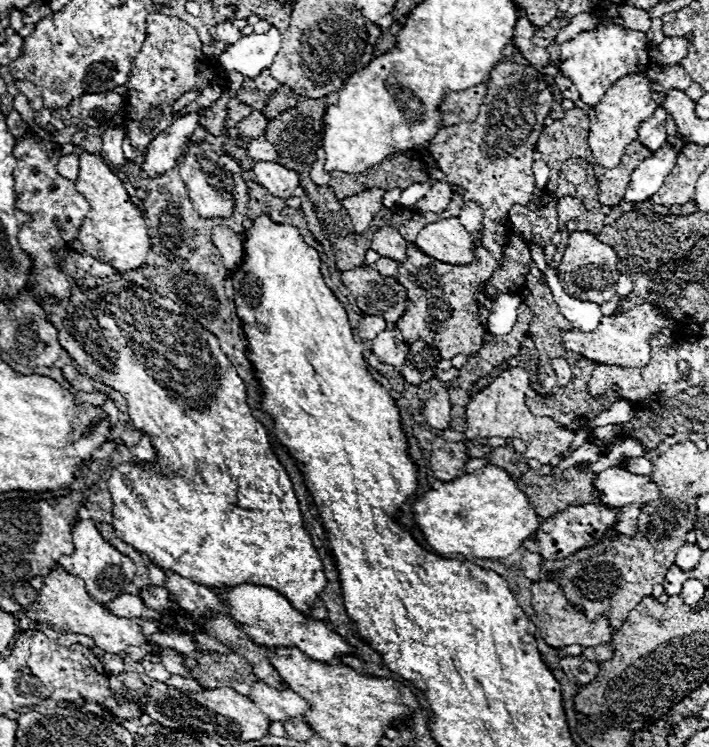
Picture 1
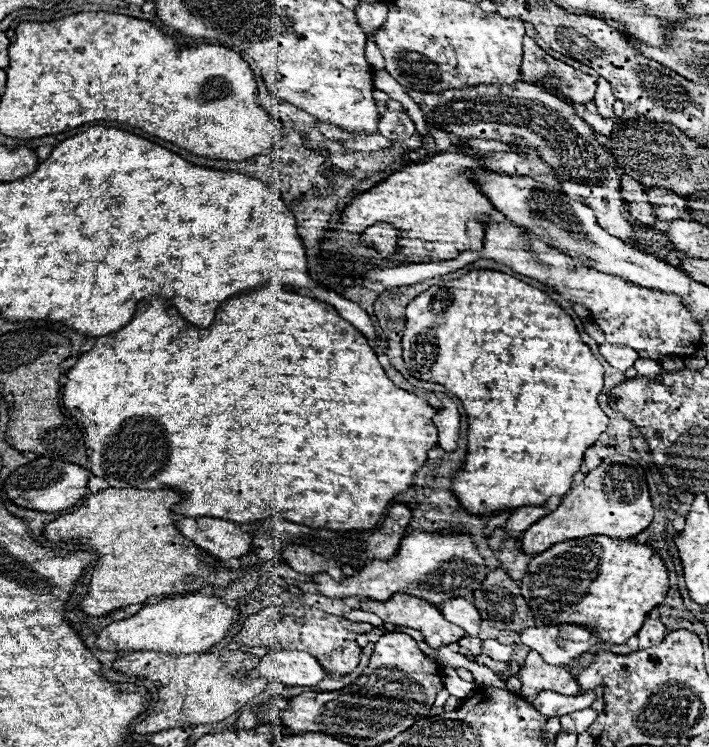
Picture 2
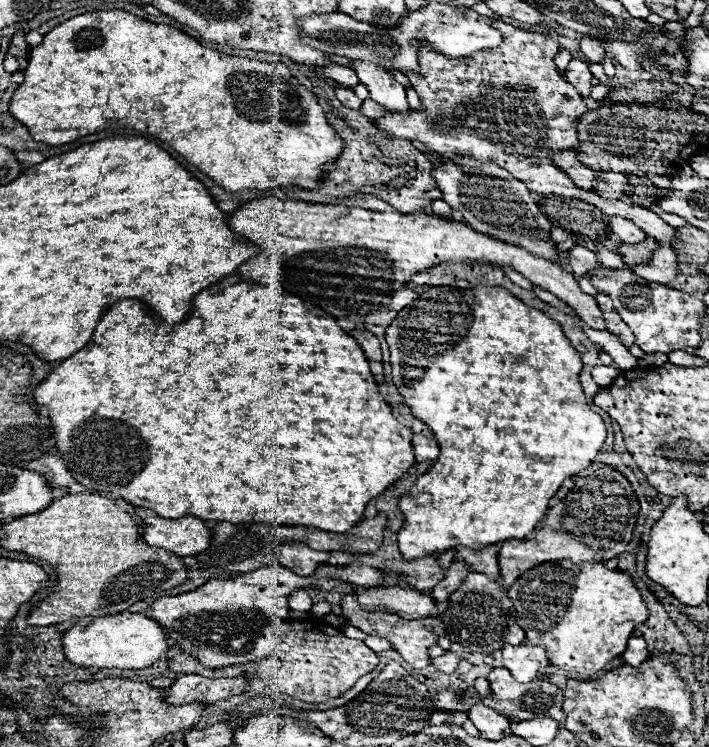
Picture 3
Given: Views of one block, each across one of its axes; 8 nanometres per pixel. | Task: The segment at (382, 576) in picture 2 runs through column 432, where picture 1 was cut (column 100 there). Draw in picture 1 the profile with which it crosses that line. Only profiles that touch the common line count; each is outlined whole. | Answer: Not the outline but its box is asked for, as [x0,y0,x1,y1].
[58,520,134,604]

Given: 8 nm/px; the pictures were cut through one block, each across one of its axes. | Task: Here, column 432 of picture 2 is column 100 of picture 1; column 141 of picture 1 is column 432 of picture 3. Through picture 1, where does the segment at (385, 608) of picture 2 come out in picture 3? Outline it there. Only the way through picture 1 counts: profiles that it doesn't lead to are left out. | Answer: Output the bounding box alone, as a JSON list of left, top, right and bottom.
[340,594,446,668]

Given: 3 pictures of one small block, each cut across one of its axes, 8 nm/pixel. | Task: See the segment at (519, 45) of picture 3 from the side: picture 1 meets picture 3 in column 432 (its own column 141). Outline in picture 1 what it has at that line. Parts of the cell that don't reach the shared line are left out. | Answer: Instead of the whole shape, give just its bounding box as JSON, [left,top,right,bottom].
[124,12,228,152]

